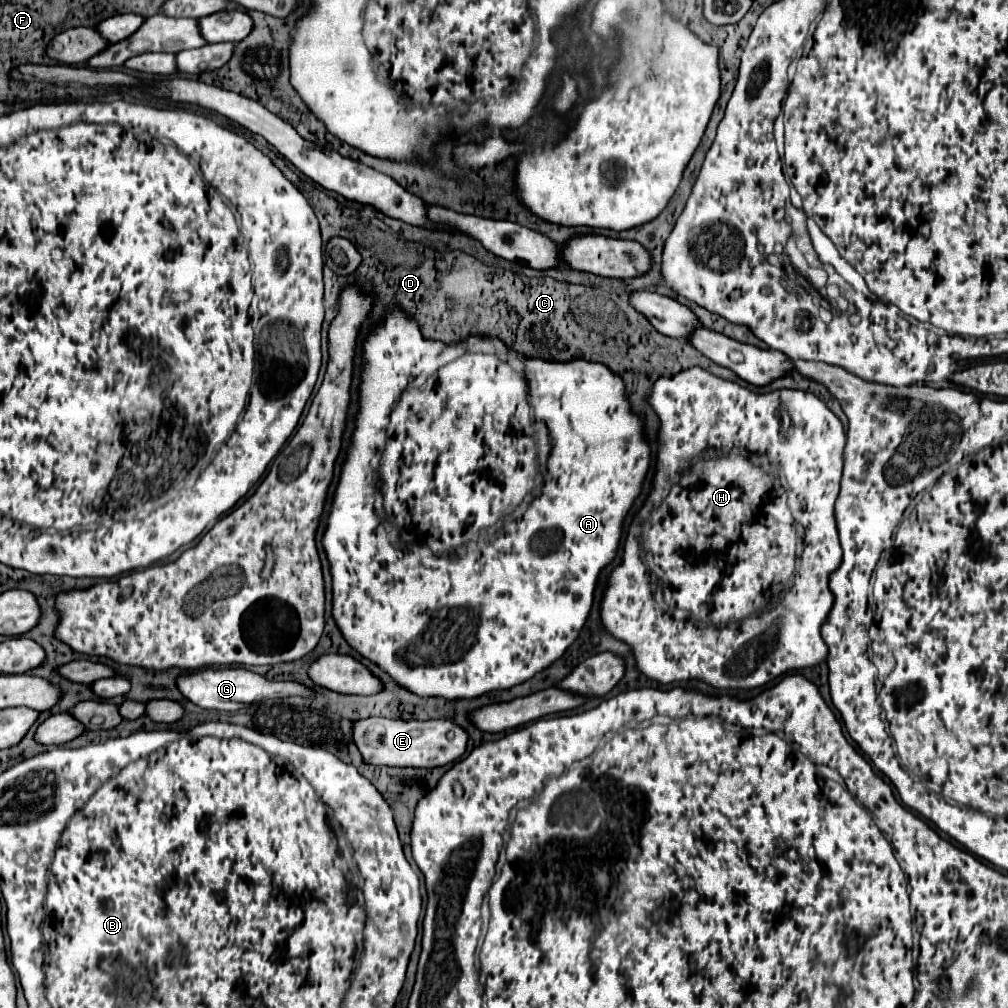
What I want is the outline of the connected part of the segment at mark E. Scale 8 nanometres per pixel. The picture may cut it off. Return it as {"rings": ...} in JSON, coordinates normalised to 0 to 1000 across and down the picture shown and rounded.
{"rings":[[[367,711],[351,717],[351,735],[363,757],[385,761],[437,761],[456,753],[462,745],[464,727],[444,715],[399,715]]]}

